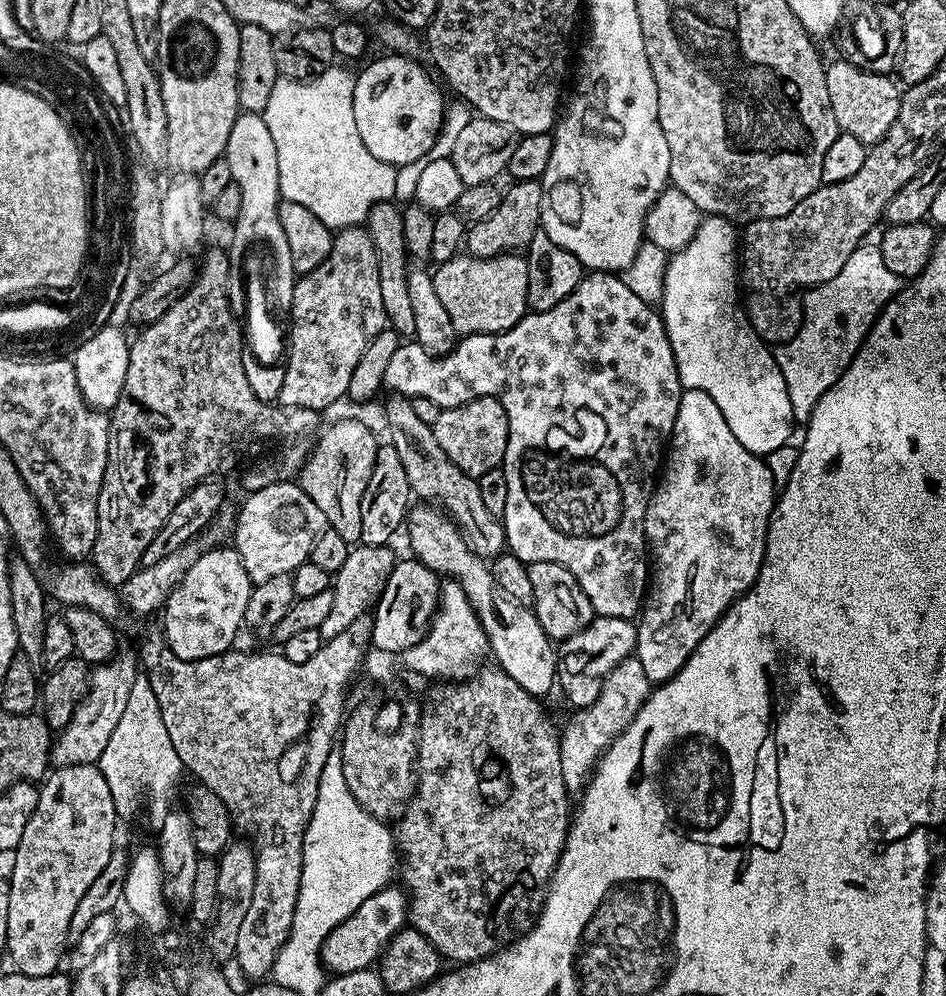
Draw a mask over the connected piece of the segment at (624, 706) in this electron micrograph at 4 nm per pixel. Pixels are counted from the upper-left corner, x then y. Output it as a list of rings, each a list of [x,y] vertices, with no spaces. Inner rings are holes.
[[[629,658],[610,670],[602,690],[592,699],[591,704],[571,713],[573,716],[569,718],[568,725],[559,733],[562,778],[569,793],[580,794],[585,791],[596,761],[624,733],[626,726],[644,705],[649,691],[650,682],[646,678],[646,670],[642,670],[642,662]]]

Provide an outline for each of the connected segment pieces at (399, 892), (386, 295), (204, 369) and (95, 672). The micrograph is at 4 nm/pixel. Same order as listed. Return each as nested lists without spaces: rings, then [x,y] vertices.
[[[389,886],[380,888],[350,918],[346,918],[326,938],[326,942],[320,951],[320,962],[329,973],[341,976],[350,974],[354,970],[372,968],[379,961],[383,951],[398,934],[401,928],[405,927],[408,919],[408,898],[403,887]]]
[[[384,200],[368,211],[366,227],[374,242],[374,250],[378,254],[378,283],[382,293],[382,310],[386,310],[388,319],[387,327],[393,328],[402,338],[412,338],[415,337],[416,331],[408,281],[410,257],[402,234],[403,217],[403,211],[392,200]]]
[[[222,247],[212,248],[204,256],[204,264],[199,265],[198,271],[196,273],[196,281],[190,286],[190,290],[186,290],[186,294],[182,294],[182,298],[178,298],[178,302],[174,302],[170,306],[170,310],[166,310],[166,314],[162,314],[162,318],[158,318],[152,324],[147,325],[143,329],[144,332],[141,334],[137,340],[133,339],[130,344],[130,362],[126,366],[126,382],[122,386],[120,391],[120,397],[116,405],[110,410],[110,423],[108,425],[108,457],[106,458],[106,474],[102,478],[102,490],[98,494],[98,530],[96,531],[96,537],[94,538],[94,546],[92,547],[92,555],[90,557],[90,563],[93,568],[96,569],[96,573],[107,582],[113,586],[119,586],[122,582],[126,582],[126,578],[130,578],[130,574],[134,574],[137,568],[141,567],[140,559],[142,554],[146,550],[146,546],[150,546],[150,542],[154,542],[154,534],[158,534],[158,530],[162,530],[162,526],[166,522],[166,518],[170,518],[170,510],[174,510],[174,506],[182,499],[182,494],[189,492],[192,487],[199,480],[207,480],[209,478],[215,477],[217,474],[224,474],[220,472],[228,472],[236,464],[236,459],[239,458],[240,452],[248,452],[251,450],[255,444],[260,444],[263,440],[292,440],[295,436],[304,436],[307,432],[315,433],[317,429],[321,427],[320,419],[322,419],[321,413],[315,412],[314,410],[306,410],[305,408],[281,408],[279,403],[272,402],[269,403],[267,400],[258,398],[258,394],[254,394],[254,390],[250,390],[250,382],[246,379],[246,370],[242,370],[242,354],[245,352],[245,333],[242,331],[241,321],[238,319],[236,321],[236,316],[232,313],[232,304],[228,301],[228,266],[230,266],[229,253],[225,251]]]
[[[117,651],[111,660],[107,660],[104,664],[97,664],[91,669],[88,692],[74,710],[69,724],[58,732],[51,745],[51,763],[56,768],[97,763],[106,749],[111,734],[114,733],[118,720],[122,717],[137,675],[138,656],[135,651]]]

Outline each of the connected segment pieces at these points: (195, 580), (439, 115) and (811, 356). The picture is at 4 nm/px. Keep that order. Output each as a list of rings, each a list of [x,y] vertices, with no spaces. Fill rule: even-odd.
[[[235,547],[201,551],[162,609],[162,635],[170,650],[183,660],[201,660],[229,651],[244,624],[246,602],[250,602],[253,587]]]
[[[403,54],[391,58],[393,60],[376,60],[358,72],[354,86],[354,122],[358,122],[358,134],[362,134],[362,142],[366,142],[366,150],[370,150],[374,158],[399,166],[422,158],[434,146],[444,120],[446,99],[428,77],[427,70],[415,64],[415,59]]]
[[[868,247],[856,248],[854,254],[846,258],[846,266],[842,266],[842,270],[838,270],[838,274],[830,278],[830,282],[817,284],[815,288],[809,288],[804,293],[802,297],[804,321],[798,334],[794,334],[794,338],[790,338],[785,344],[775,349],[776,361],[782,370],[782,378],[786,378],[786,394],[790,394],[792,414],[797,421],[807,422],[814,406],[818,406],[818,398],[822,398],[822,394],[826,394],[826,390],[830,390],[830,386],[838,382],[838,378],[846,370],[846,366],[850,366],[854,354],[862,346],[866,334],[872,329],[872,324],[880,311],[895,298],[902,287],[901,277],[896,276],[894,270],[888,269],[886,262],[882,262],[879,247]]]

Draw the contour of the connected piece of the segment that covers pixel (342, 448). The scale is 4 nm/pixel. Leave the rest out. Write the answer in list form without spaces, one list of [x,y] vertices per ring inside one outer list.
[[[340,420],[326,428],[319,433],[320,441],[313,446],[312,453],[309,456],[307,453],[306,459],[301,463],[298,483],[303,492],[310,494],[310,502],[322,510],[325,525],[342,534],[344,540],[356,542],[362,532],[362,494],[366,494],[366,482],[370,482],[370,474],[374,470],[378,439],[360,420]]]

